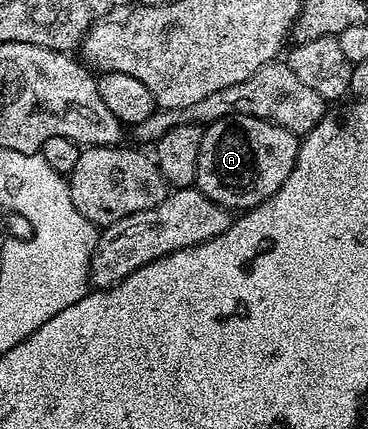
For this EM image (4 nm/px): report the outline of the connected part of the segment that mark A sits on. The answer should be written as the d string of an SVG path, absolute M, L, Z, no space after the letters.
M249 115L216 119L203 128L203 133L194 186L210 201L229 209L257 207L278 193L286 177L290 177L290 169L294 169L300 148L300 139L294 133Z

